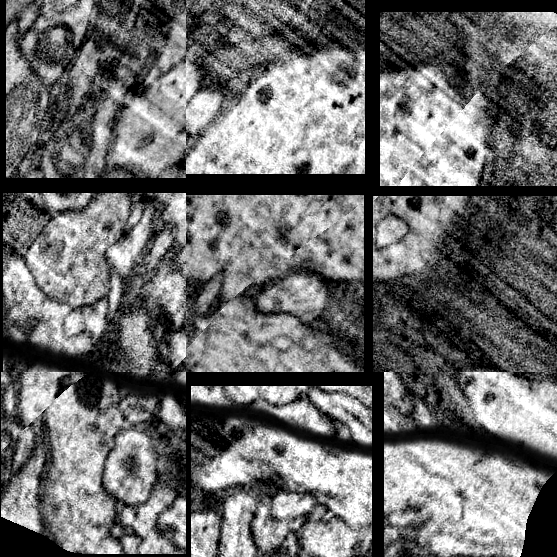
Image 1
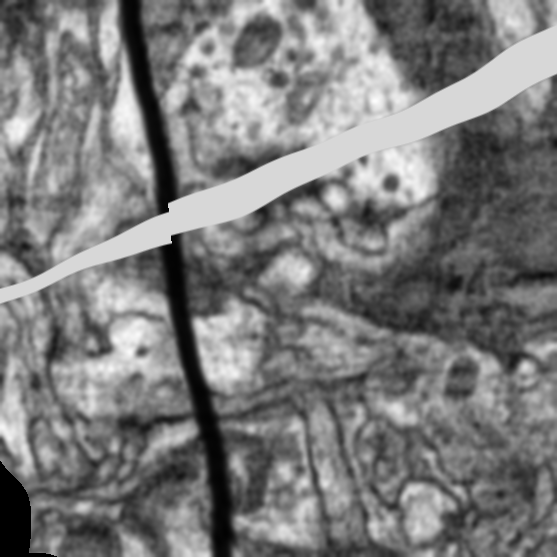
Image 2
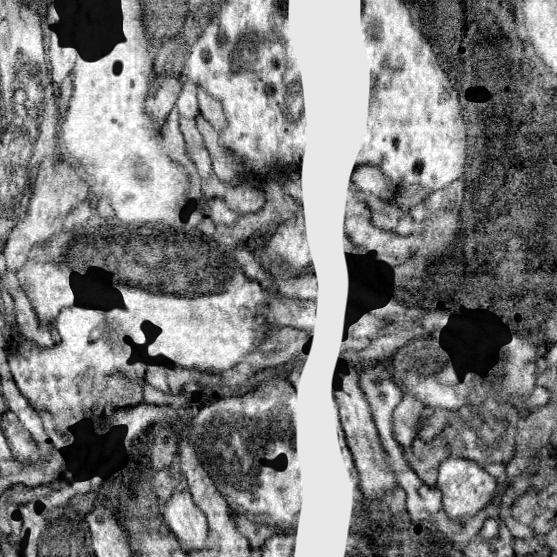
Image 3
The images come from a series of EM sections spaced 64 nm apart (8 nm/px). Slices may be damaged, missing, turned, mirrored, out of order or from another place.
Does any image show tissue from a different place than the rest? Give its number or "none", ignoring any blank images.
none

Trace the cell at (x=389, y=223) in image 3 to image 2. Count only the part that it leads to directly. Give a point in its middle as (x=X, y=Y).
(x=351, y=226)

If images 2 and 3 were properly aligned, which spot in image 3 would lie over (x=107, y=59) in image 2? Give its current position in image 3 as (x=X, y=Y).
(x=60, y=76)

